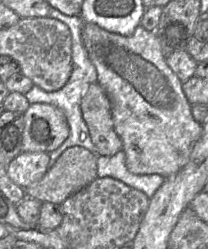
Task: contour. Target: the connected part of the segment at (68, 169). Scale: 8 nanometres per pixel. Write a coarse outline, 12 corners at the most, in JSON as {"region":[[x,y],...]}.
{"region":[[80,146],[50,160],[26,197],[63,203],[98,178],[96,153]]}

